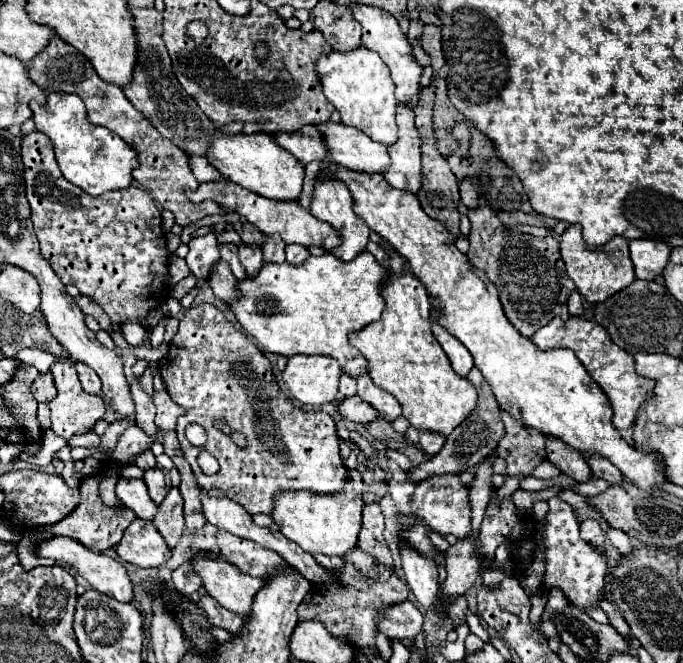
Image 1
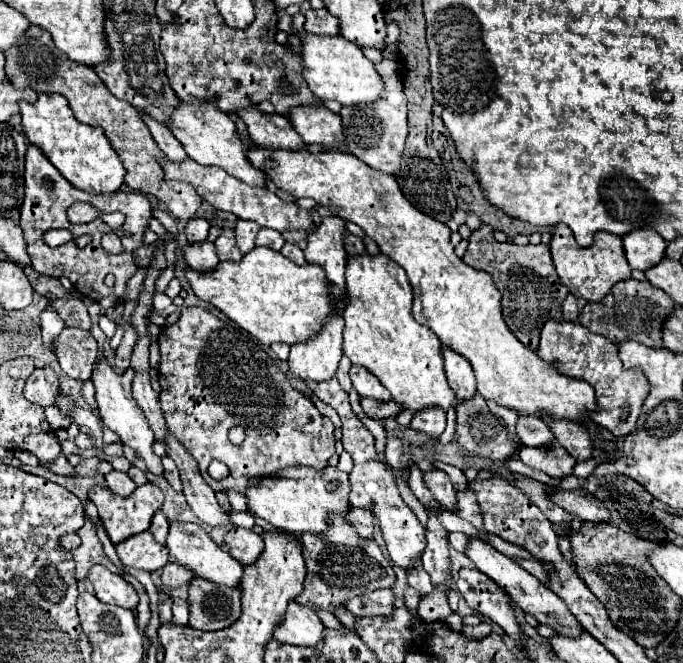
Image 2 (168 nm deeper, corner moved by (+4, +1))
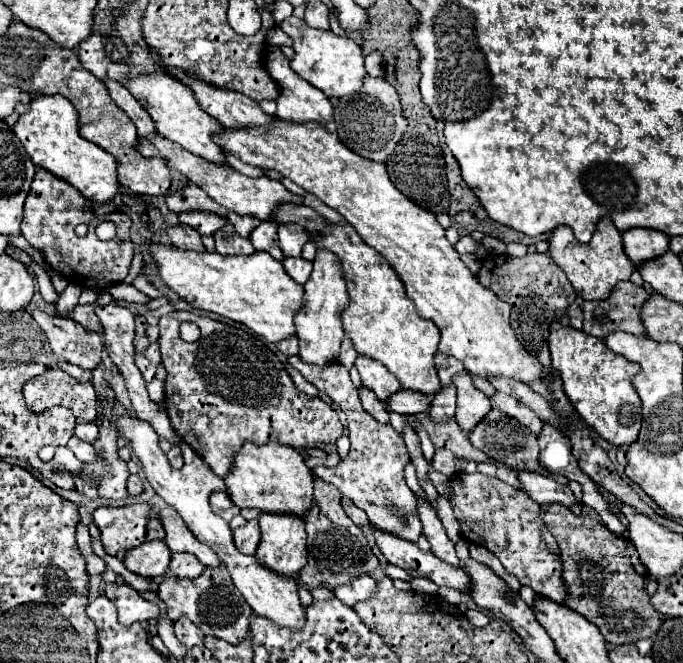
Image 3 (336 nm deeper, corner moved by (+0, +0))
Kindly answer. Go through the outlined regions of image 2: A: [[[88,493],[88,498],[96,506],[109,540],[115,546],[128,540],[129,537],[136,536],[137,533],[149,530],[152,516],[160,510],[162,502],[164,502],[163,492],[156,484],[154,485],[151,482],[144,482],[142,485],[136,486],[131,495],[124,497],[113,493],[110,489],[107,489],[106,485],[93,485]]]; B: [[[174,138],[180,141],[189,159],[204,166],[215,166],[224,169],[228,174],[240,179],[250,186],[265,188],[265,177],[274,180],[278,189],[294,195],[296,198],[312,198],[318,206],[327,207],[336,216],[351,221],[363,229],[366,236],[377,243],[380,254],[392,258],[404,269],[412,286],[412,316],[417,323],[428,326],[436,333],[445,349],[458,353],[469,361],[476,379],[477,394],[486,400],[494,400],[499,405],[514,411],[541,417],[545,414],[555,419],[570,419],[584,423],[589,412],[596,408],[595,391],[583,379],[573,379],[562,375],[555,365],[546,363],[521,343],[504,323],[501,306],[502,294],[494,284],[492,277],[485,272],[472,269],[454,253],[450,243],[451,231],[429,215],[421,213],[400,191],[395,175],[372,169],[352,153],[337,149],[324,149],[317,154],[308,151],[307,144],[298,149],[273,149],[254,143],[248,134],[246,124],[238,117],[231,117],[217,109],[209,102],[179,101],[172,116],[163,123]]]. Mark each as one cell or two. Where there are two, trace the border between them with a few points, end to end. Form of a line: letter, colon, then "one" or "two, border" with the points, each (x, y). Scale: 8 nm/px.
A: one
B: two, border (234, 118), (233, 123), (237, 137), (247, 149), (246, 157), (266, 176)

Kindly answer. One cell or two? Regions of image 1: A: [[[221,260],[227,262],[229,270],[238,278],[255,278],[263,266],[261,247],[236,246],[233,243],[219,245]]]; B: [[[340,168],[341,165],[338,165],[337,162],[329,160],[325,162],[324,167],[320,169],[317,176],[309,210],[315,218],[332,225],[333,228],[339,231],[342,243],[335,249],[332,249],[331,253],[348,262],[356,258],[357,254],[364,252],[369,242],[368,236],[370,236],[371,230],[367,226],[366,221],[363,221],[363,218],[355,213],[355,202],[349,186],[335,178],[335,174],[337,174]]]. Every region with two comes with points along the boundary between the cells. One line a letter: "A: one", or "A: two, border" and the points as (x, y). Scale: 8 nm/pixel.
A: two, border (239, 247), (239, 262), (247, 276)
B: one

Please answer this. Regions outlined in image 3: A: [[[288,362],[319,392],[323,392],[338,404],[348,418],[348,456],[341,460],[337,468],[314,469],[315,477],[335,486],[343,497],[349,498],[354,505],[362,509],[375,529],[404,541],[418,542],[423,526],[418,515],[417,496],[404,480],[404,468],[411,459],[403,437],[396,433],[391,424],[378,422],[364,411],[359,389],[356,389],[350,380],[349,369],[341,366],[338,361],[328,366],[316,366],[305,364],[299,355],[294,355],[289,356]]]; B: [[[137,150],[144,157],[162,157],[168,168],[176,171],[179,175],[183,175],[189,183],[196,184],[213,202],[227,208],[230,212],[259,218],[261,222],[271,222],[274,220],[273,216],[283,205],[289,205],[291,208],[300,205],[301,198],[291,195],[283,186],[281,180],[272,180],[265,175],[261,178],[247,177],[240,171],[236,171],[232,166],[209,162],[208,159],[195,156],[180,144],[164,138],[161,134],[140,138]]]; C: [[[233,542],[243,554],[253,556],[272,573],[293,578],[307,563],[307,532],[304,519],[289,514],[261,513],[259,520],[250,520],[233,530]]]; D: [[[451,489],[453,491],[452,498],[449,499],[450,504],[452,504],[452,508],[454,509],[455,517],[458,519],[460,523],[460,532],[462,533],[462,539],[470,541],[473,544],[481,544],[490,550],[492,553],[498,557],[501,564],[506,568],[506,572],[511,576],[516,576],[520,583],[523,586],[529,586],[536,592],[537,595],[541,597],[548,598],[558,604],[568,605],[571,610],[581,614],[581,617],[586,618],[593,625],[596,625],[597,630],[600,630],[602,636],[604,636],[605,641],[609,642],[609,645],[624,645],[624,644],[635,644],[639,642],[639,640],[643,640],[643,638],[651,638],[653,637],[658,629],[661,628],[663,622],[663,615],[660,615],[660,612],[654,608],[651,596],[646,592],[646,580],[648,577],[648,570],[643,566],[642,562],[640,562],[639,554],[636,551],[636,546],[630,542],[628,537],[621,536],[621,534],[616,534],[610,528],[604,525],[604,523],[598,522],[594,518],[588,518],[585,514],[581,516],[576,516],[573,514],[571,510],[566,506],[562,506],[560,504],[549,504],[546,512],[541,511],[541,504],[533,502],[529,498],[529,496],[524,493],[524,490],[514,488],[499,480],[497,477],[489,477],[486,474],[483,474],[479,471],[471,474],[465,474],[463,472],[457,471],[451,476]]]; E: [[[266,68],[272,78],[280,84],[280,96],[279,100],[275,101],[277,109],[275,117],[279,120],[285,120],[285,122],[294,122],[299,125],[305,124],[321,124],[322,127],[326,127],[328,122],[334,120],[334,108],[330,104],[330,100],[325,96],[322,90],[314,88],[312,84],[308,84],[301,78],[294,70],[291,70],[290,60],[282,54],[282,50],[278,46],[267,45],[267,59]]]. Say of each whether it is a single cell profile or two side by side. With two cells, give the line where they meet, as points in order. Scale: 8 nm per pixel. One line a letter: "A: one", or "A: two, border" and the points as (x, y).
A: one
B: one
C: two, border (258, 520), (260, 539), (255, 552), (252, 554)
D: two, border (541, 511), (540, 517), (558, 546), (561, 575), (567, 586), (566, 603)
E: one

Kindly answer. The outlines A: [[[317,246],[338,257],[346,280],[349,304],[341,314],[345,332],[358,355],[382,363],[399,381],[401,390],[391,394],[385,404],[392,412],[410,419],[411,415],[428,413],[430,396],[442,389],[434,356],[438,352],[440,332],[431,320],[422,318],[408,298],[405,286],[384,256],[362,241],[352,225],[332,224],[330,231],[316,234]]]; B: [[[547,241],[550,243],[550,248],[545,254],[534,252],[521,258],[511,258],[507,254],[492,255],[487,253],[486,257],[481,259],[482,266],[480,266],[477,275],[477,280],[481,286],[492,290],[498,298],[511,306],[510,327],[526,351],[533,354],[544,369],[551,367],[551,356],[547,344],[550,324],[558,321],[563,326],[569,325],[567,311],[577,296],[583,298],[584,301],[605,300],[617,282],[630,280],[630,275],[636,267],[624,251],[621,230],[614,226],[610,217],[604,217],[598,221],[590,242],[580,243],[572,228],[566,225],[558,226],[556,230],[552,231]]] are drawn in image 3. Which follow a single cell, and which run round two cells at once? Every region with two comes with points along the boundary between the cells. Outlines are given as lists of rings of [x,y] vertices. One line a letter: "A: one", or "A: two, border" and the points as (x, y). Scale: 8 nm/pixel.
A: two, border (401, 389), (412, 389), (426, 393), (429, 396)
B: two, border (547, 251), (563, 273), (577, 295)

